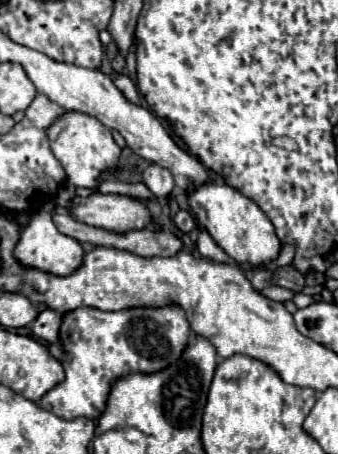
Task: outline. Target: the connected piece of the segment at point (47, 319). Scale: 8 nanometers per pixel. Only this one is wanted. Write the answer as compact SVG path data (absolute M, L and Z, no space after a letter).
M41 310L37 314L37 318L33 320L33 334L39 336L39 340L45 340L45 342L57 342L59 340L59 324L61 324L61 314L55 312L55 310Z

